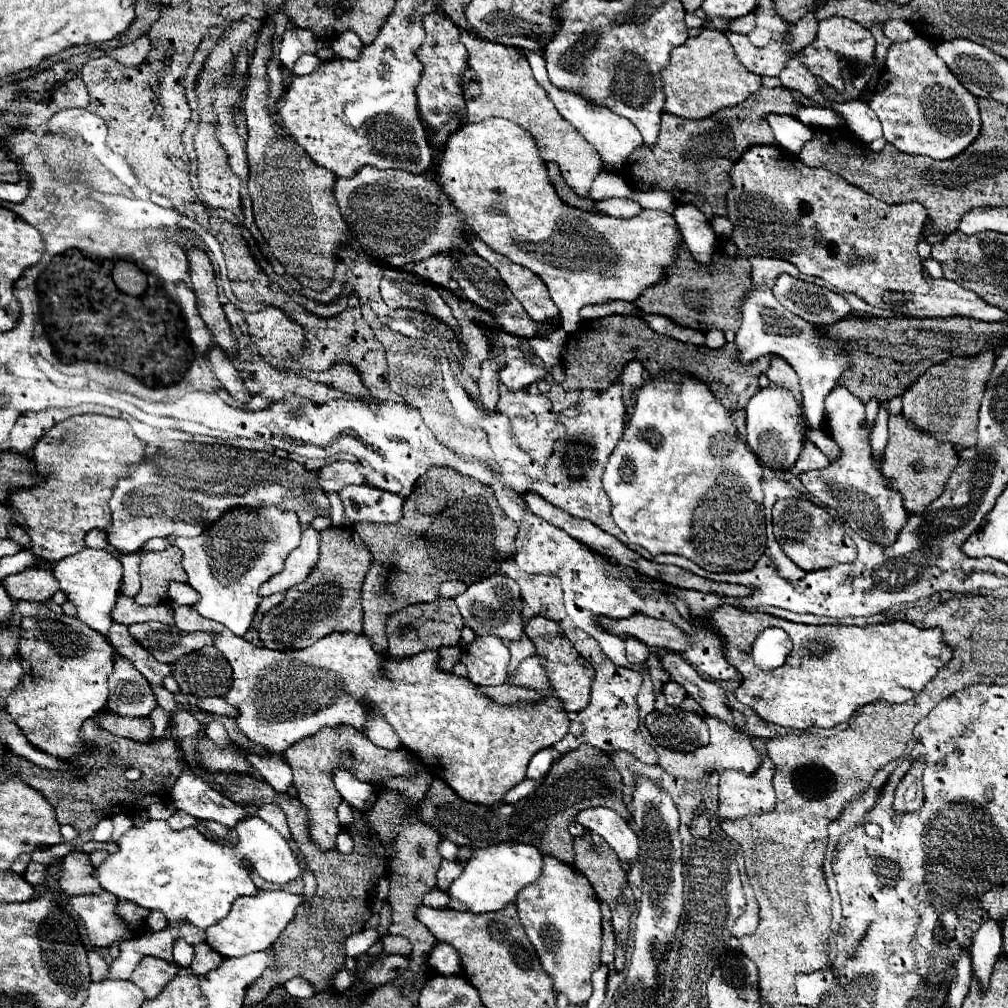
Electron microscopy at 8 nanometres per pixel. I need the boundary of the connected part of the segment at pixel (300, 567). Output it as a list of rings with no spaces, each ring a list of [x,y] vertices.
[[[308,528],[302,532],[302,542],[296,550],[290,552],[290,556],[284,562],[284,570],[278,572],[276,576],[268,578],[268,582],[264,582],[258,590],[260,596],[270,596],[276,592],[286,592],[290,586],[300,584],[310,568],[314,566],[314,562],[318,560],[318,532]]]

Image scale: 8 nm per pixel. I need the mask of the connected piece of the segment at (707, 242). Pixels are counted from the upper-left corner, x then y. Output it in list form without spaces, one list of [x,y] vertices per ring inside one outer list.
[[[678,204],[673,216],[692,256],[698,258],[700,264],[708,264],[714,250],[716,234],[706,216],[690,204]]]

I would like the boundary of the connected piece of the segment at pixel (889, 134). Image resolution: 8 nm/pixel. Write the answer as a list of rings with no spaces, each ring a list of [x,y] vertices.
[[[922,36],[890,46],[886,66],[868,104],[880,118],[884,138],[890,144],[906,154],[922,154],[934,160],[950,160],[964,152],[982,128],[976,96],[956,80],[948,66],[936,56],[934,46]]]

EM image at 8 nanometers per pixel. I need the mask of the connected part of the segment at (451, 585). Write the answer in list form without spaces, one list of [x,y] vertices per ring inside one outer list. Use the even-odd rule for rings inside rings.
[[[446,580],[440,586],[440,596],[444,596],[444,598],[456,598],[464,590],[466,590],[466,584],[464,582],[460,582],[460,580]]]

